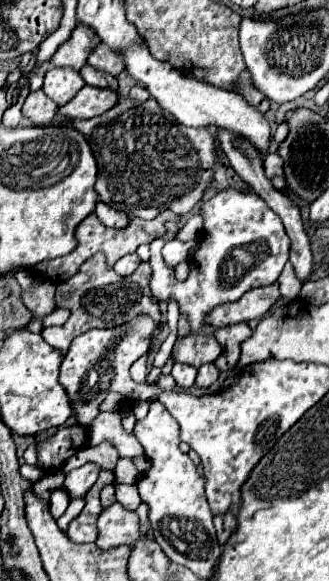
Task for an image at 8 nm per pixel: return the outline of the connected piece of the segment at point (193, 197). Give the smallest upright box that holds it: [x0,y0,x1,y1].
[51,97,217,219]

